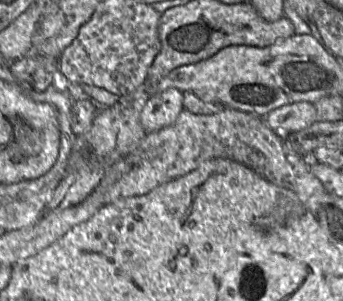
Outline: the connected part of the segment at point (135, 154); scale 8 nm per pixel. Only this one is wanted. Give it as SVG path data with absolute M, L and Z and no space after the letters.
M230 107L211 115L198 115L183 110L172 125L147 133L139 146L126 157L130 157L132 167L111 187L107 194L107 203L145 195L164 183L190 173L205 161L216 158L238 162L272 184L294 191L313 216L327 193L322 183L310 171L307 157L293 151L284 139L265 123L264 118Z

